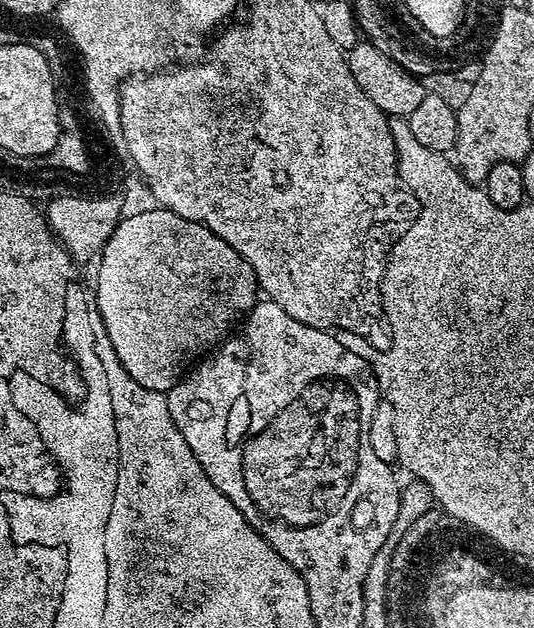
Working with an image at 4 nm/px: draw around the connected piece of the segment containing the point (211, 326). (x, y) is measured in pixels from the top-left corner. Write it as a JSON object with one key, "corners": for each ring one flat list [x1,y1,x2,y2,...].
{"corners":[[153,210,119,218,112,237,108,237,102,246,96,259,96,310,108,333,108,341,112,349,116,349,116,357,120,365,124,365,128,377,144,385,144,389,165,393,178,384,191,364,201,360,231,334,230,326,234,322,237,324,250,314,254,304,259,302,260,292,252,265,248,265,248,261,244,261,228,241,220,241,212,229,196,221,188,221,171,211]]}

